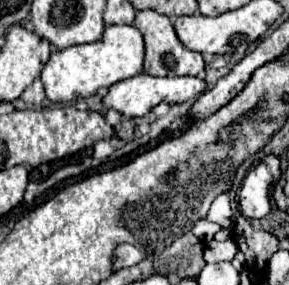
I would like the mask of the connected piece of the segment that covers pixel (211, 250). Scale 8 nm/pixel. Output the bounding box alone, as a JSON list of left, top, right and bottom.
[205,240,237,262]

